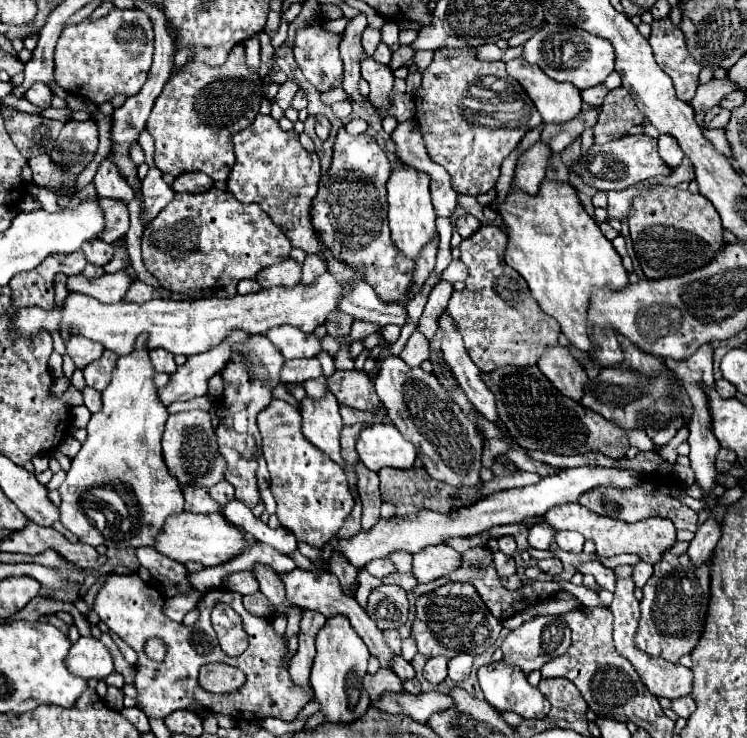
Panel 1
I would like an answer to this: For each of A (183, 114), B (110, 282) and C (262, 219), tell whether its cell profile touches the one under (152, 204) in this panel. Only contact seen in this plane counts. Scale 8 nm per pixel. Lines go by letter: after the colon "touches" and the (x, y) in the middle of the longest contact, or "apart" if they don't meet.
A: touches (159, 168)
B: apart
C: touches (161, 210)

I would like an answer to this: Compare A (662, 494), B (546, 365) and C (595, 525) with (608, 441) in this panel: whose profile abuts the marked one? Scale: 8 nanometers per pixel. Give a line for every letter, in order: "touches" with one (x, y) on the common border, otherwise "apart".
A: apart
B: touches (554, 385)
C: apart

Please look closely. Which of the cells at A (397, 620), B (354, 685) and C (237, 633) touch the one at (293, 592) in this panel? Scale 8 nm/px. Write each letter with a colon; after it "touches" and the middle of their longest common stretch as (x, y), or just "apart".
A: touches (373, 621)
B: touches (353, 629)
C: apart

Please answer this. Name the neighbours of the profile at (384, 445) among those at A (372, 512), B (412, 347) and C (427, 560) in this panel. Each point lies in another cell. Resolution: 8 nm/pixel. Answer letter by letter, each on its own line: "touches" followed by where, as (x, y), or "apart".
A: touches (366, 466)
B: apart
C: apart

